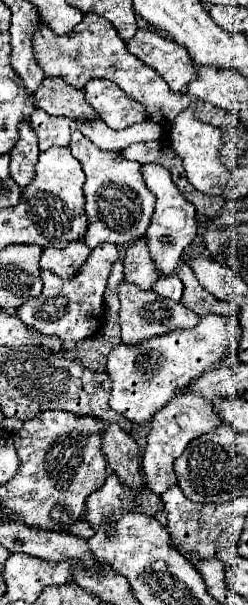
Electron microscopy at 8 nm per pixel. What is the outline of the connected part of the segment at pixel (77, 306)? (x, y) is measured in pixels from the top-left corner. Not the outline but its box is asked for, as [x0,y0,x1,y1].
[17,243,117,349]

